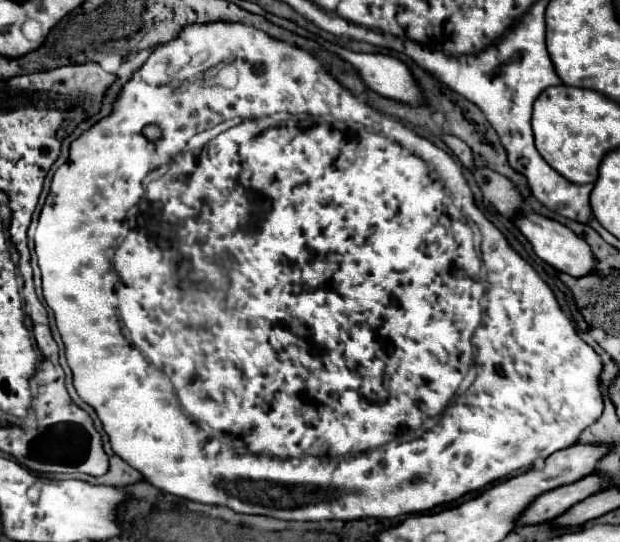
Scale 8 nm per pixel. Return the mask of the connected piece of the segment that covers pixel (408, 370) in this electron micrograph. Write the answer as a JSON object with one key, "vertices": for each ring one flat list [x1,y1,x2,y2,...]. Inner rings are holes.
{"vertices":[[224,21,224,23,210,23,210,25,186,25,186,29,182,29,182,33,178,33,178,37,176,37,176,39,174,39,174,41,168,41,168,43,166,43,166,45,158,45,158,47,156,47,156,49,154,49,154,51,152,51,152,55,150,55,150,57,148,57,148,59,146,59,146,63,144,63,144,65,142,65,142,67,140,67,140,69,136,69,136,71,134,71,134,73,132,73,132,77,130,77,130,81,128,81,128,83,126,83,126,85,124,85,124,87,122,87,122,91,120,91,120,93,118,93,118,97,116,97,116,101,114,101,114,105,112,105,112,113,110,113,110,115,106,115,106,117,104,117,104,119,100,119,100,121,98,121,98,123,96,123,96,125,92,125,92,127,90,127,90,129,86,129,86,131,84,131,84,133,82,133,82,135,80,135,80,137,78,137,78,139,74,139,74,141,72,141,72,143,70,143,70,157,68,157,68,161,66,161,66,163,64,163,64,165,60,165,60,167,58,167,58,171,56,171,56,173,54,173,54,177,52,177,52,185,50,185,50,193,48,193,48,197,46,197,46,203,44,203,44,207,42,207,42,213,40,213,40,219,38,219,38,227,36,227,36,235,34,235,34,241,36,241,36,257,38,257,38,267,40,267,40,271,42,271,42,289,44,289,44,299,46,299,46,303,48,303,48,307,50,307,50,309,52,309,52,311,54,311,54,315,56,315,56,325,58,325,58,331,60,331,60,335,62,335,62,341,64,341,64,351,66,351,66,361,68,361,68,365,70,365,70,369,72,369,72,375,74,375,74,387,76,387,76,391,78,391,78,395,80,395,80,397,82,397,82,399,84,399,84,401,86,401,86,403,88,403,88,405,90,405,90,407,94,407,94,411,96,411,96,413,98,413,98,417,100,417,100,421,102,421,102,427,104,427,104,431,106,431,106,433,108,433,108,437,110,437,110,445,112,445,112,451,114,451,114,453,116,453,116,455,118,455,118,457,122,457,122,459,124,459,124,461,126,461,126,463,128,463,128,465,132,465,132,467,134,467,134,469,138,469,138,473,142,473,142,477,144,477,144,479,146,479,146,481,148,481,148,483,152,483,152,485,154,485,154,487,156,487,156,489,162,489,162,491,164,491,164,493,170,493,170,495,176,495,176,497,182,497,182,499,190,499,190,501,196,501,196,503,206,503,206,505,222,505,222,507,230,507,230,509,232,509,232,511,236,511,236,513,250,513,250,515,266,515,266,517,276,517,276,519,286,519,286,521,324,521,324,519,340,519,340,521,352,521,352,519,366,519,366,517,378,517,378,519,394,519,394,517,402,517,402,515,414,515,414,513,422,513,422,511,430,511,430,509,434,509,434,507,436,507,436,505,444,505,444,503,452,503,452,501,456,501,456,499,460,499,460,497,464,497,464,495,466,495,466,493,472,493,472,491,480,491,480,489,482,489,482,487,484,487,484,485,488,485,488,483,494,483,494,481,498,481,498,479,504,479,504,477,510,477,510,475,512,475,512,473,516,473,516,471,524,471,524,469,530,469,530,467,534,467,534,465,536,465,536,463,538,463,538,461,540,461,540,459,546,459,546,457,550,457,550,455,552,455,552,453,556,453,556,451,560,451,560,449,566,449,566,447,572,447,572,445,574,445,574,443,576,443,576,441,578,441,578,439,580,439,580,433,582,433,582,431,584,431,584,429,586,429,586,427,590,427,590,423,596,423,596,421,598,421,598,419,600,419,600,415,602,415,602,411,604,411,604,395,602,395,602,389,600,389,600,377,602,377,602,367,604,367,604,365,602,365,602,359,600,359,600,355,598,355,598,353,596,353,596,351,594,351,594,349,592,349,592,347,590,347,590,345,588,345,588,343,584,343,584,341,582,341,582,337,580,337,580,335,578,335,578,333,576,333,576,325,574,325,574,321,572,321,572,319,570,319,570,315,566,315,566,313,564,313,564,311,562,311,562,309,560,309,560,305,558,305,558,299,556,299,556,295,554,295,554,291,552,291,552,289,550,289,550,287,548,287,548,285,546,285,546,283,544,283,544,281,542,281,542,277,540,277,540,275,538,275,538,271,536,271,536,269,534,269,534,267,532,267,532,265,530,265,530,263,528,263,528,261,526,261,526,259,524,259,524,257,520,257,520,255,518,255,518,253,516,253,516,251,514,251,514,249,512,249,512,247,510,247,510,243,508,243,508,241,506,241,506,237,504,237,504,235,502,235,502,231,500,231,500,229,498,229,498,227,494,227,494,225,492,225,492,223,490,223,490,221,488,221,488,219,486,219,486,215,484,215,484,213,482,213,482,211,480,211,480,209,478,209,478,207,476,207,476,205,474,205,474,197,472,197,472,191,470,191,470,189,468,189,468,182,467,182,467,181,466,181,466,179,465,179,465,178,464,178,464,175,463,175,463,168,462,168,462,165,461,165,461,164,460,164,460,163,459,163,459,162,458,162,458,161,457,161,457,160,456,160,456,159,455,159,455,158,454,158,454,157,452,157,452,155,450,155,450,153,448,153,448,152,446,152,446,151,444,151,444,149,440,149,440,147,436,147,436,145,434,145,434,143,432,143,432,141,428,141,428,139,424,139,424,137,420,137,420,135,416,135,416,133,414,133,414,131,412,131,412,129,408,129,408,127,406,127,406,125,402,125,402,123,400,123,400,121,398,121,398,119,392,119,392,117,388,117,388,115,384,115,384,113,380,113,380,111,376,111,376,109,372,109,372,107,370,107,370,105,366,105,366,103,360,103,360,101,358,101,358,99,356,99,356,97,354,97,354,93,352,93,352,91,348,91,348,89,346,89,346,87,344,87,344,85,342,85,342,83,340,83,340,81,338,81,338,79,336,79,336,77,334,77,334,75,330,75,330,71,328,71,328,69,326,69,326,67,324,67,324,65,322,65,322,63,320,63,320,61,318,61,318,59,316,59,316,57,314,57,314,55,310,55,310,53,308,53,308,51,304,51,304,49,300,49,300,47,296,47,296,45,292,45,292,43,286,43,286,41,278,41,278,39,274,39,274,37,270,37,270,35,268,35,268,33,264,33,264,31,262,31,262,29,254,29,254,27,252,27,252,25,242,25,242,23,228,23,228,21],[278,111,286,111,286,113,292,113,292,117,290,117,290,119,286,119,286,123,284,123,284,121,276,121,276,119,272,119,272,117,266,117,266,115,274,115,274,113,278,113],[222,121,232,121,232,123,234,123,234,125,230,125,230,127,228,127,228,129,224,129,224,131,220,131,220,133,218,133,218,135,216,135,216,139,212,139,212,141,208,141,208,143,206,143,206,145,202,145,202,147,188,147,188,143,190,143,190,140,188,140,188,139,190,139,190,137,192,137,192,135,196,135,196,133,198,133,198,131,204,131,204,129,208,129,208,127,214,127,214,125,218,125,218,123,222,123],[150,123,158,123,158,125,160,125,160,129,162,129,162,139,158,139,158,141,146,141,146,137,144,137,144,135,142,135,142,129,144,129,144,127,146,127,146,125,150,125],[168,161,170,161,170,167,168,167,168,171,166,171,166,173,164,173,164,175,162,175,162,177,158,177,158,179,154,179,154,181,150,181,150,183,148,183,148,187,146,187,146,193,145,193,145,188,144,188,144,185,143,185,143,182,144,182,144,180,145,180,145,178,144,178,144,177,146,177,146,175,148,175,148,173,150,173,150,171,152,171,152,169,156,169,156,167,160,167,160,165,164,165,164,163,168,163],[140,200,142,200,142,207,140,207,140,213,128,213,128,210,129,210,129,209,130,209,130,207,132,207,132,205,136,205,136,204,138,204,138,202,139,202,139,201,140,201],[474,347,476,347,476,349,477,349,477,351,476,351,476,352,478,352,478,362,477,362,477,363,476,363,476,370,477,370,477,377,476,377,476,381,474,381,474,385,472,385,472,387,470,387,470,389,468,389,468,393,466,393,466,395,462,395,462,397,460,397,460,399,458,399,458,401,456,401,456,405,450,405,450,401,452,401,452,399,454,399,454,397,455,397,455,396,456,396,456,391,458,391,458,387,460,387,460,383,462,383,462,381,464,381,464,377,466,377,466,373,468,373,468,367,470,367,470,363,472,363,472,357,474,357],[498,365,500,365,500,367,502,367,502,369,504,369,504,375,498,375,498,374,499,374,499,372,498,372]]}

